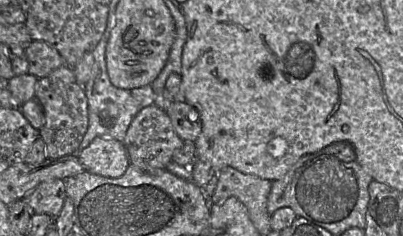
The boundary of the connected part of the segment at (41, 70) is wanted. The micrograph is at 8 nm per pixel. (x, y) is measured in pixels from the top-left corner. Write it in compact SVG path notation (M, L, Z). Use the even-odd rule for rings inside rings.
M32 41L28 44L25 55L28 60L28 74L38 79L65 65L59 52L43 41Z

